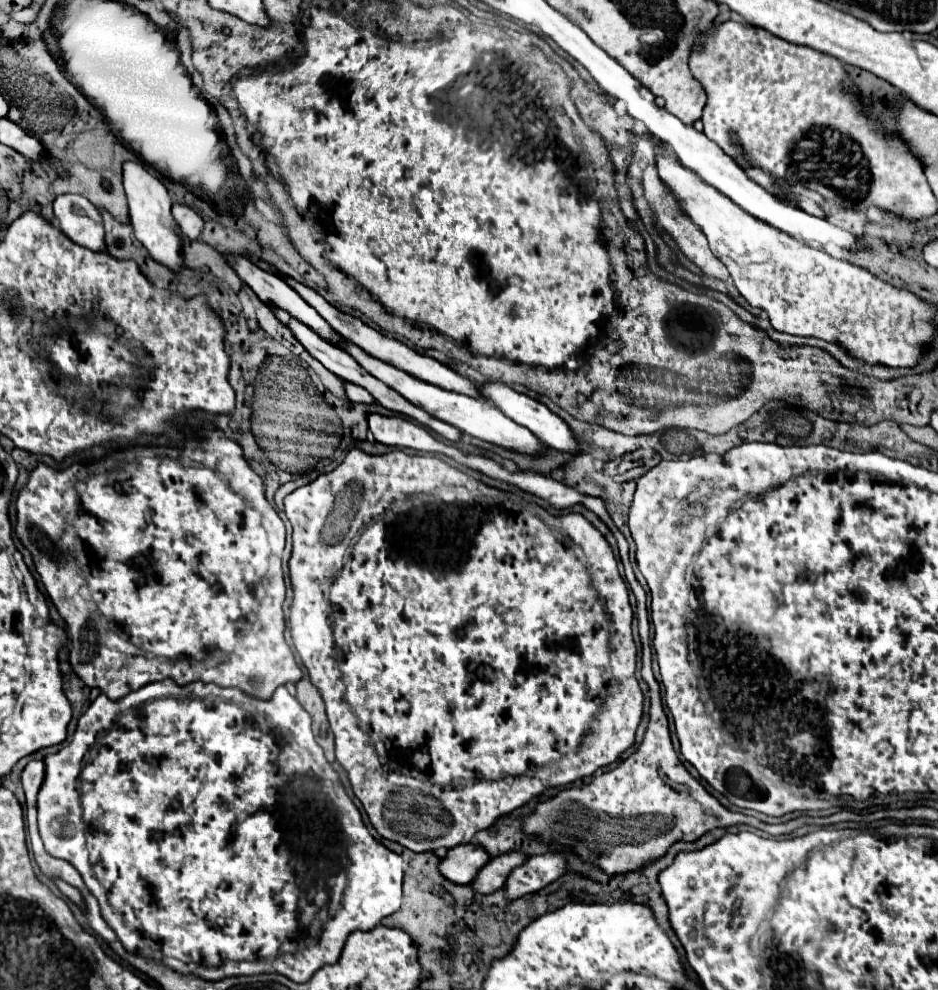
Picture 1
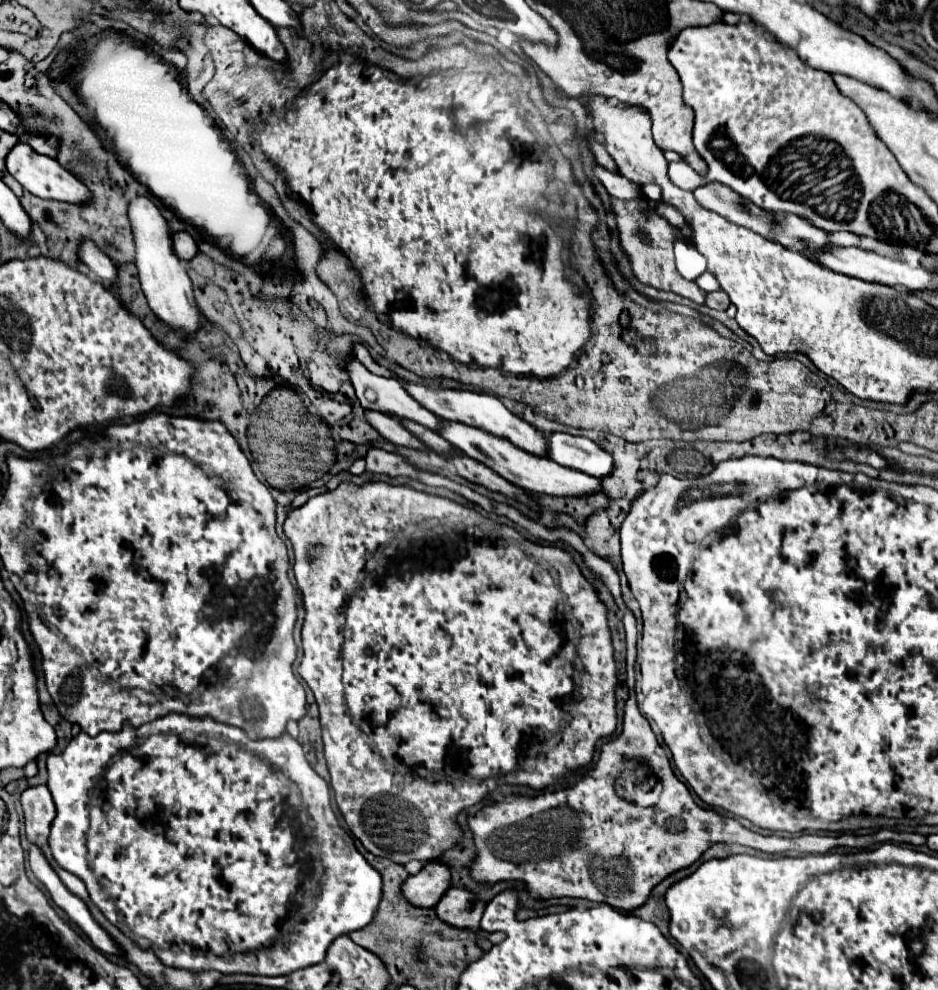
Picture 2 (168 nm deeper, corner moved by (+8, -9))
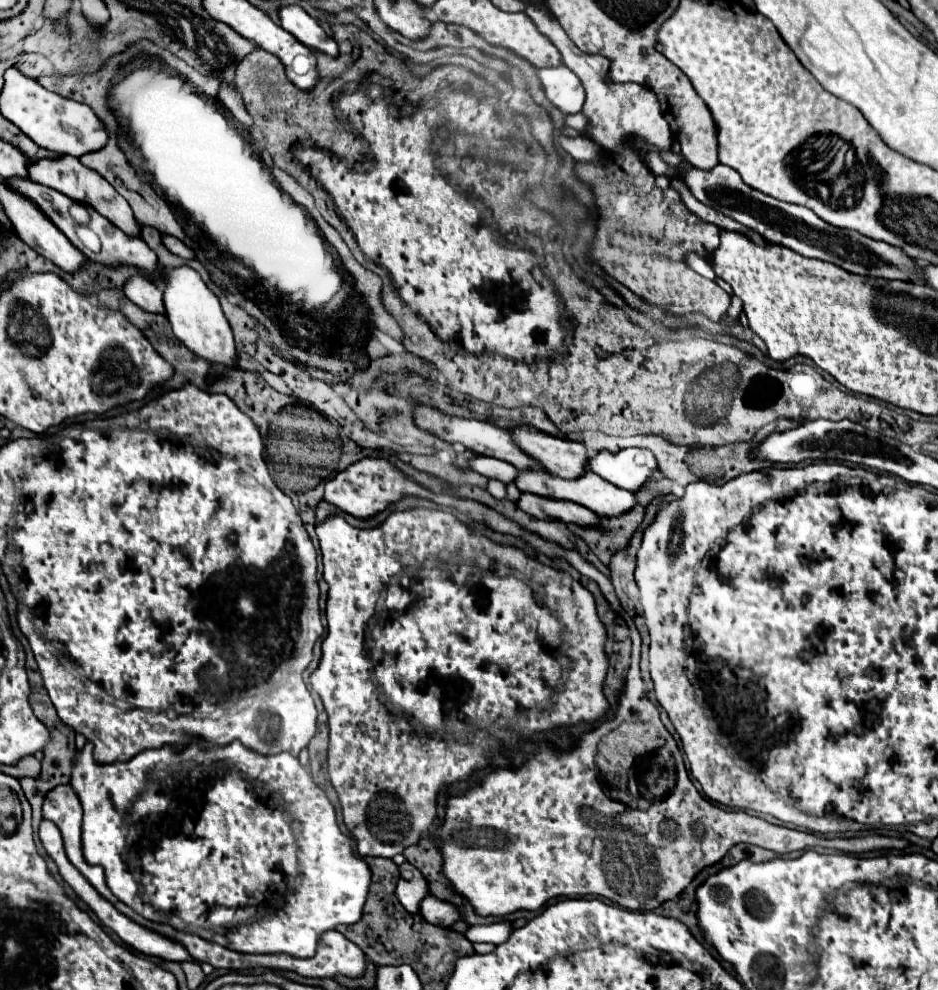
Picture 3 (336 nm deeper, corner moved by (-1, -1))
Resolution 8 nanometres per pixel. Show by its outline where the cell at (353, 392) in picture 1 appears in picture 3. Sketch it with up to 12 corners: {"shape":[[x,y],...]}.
{"shape":[[475,456],[471,466],[475,472],[515,482],[519,470],[491,456]]}

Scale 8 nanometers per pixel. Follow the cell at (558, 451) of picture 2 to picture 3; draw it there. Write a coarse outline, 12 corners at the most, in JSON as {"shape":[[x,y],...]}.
{"shape":[[643,448],[607,450],[589,458],[589,468],[633,494],[659,470]]}

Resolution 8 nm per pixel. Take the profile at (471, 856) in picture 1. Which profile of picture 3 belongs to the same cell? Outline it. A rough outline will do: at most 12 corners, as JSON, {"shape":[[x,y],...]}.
{"shape":[[409,862],[399,866],[395,896],[409,914],[429,894],[421,872]]}

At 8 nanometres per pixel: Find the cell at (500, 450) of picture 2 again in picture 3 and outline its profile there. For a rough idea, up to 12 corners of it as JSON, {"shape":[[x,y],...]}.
{"shape":[[519,472],[521,492],[581,504],[601,518],[637,506],[631,492],[585,472],[563,480]]}

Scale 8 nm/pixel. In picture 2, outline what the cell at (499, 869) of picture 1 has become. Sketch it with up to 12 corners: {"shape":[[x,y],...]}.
{"shape":[[464,886],[436,904],[438,918],[476,930],[477,943],[493,944],[478,924],[486,904]]}

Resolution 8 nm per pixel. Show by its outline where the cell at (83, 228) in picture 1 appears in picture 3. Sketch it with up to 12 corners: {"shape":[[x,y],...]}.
{"shape":[[129,278],[125,296],[145,312],[165,314],[163,290]]}

